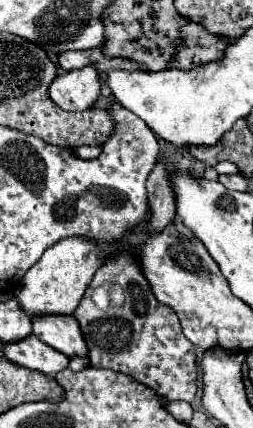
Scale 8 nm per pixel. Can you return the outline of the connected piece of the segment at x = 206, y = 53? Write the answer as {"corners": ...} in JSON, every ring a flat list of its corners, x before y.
{"corners":[[187,21,187,25,183,25,183,39,185,43,177,49,177,55,173,57,173,67,193,69,197,65,219,61,227,45,221,37,209,35,193,21]]}

